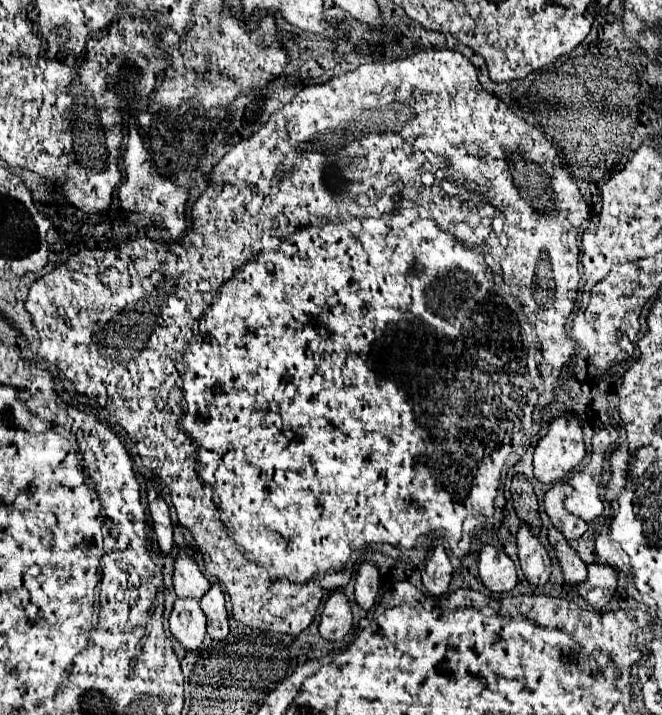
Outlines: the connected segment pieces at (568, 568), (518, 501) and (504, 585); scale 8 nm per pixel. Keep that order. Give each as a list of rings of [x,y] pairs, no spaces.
[[[554,526],[548,528],[548,540],[550,540],[552,548],[556,550],[556,558],[562,566],[564,580],[572,586],[580,586],[588,578],[586,564],[578,558],[578,554],[572,550],[572,546],[564,540],[564,536]]]
[[[514,476],[510,492],[512,492],[512,506],[518,518],[526,522],[536,534],[540,530],[540,514],[538,514],[538,498],[534,494],[532,484],[524,476]]]
[[[484,544],[478,556],[478,564],[480,564],[480,580],[488,590],[504,594],[516,586],[518,582],[516,566],[502,550]]]

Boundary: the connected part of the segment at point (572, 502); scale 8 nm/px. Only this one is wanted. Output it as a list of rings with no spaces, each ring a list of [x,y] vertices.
[[[594,458],[594,462],[584,466],[580,472],[574,470],[568,476],[568,484],[574,488],[574,492],[564,498],[564,508],[586,522],[592,522],[604,510],[598,492],[600,472],[602,472],[602,462]]]

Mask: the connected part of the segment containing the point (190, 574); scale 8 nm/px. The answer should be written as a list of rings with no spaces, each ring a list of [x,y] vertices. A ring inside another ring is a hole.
[[[174,550],[176,570],[174,570],[174,590],[178,598],[196,598],[210,588],[210,580],[200,572],[196,560],[186,550]]]

